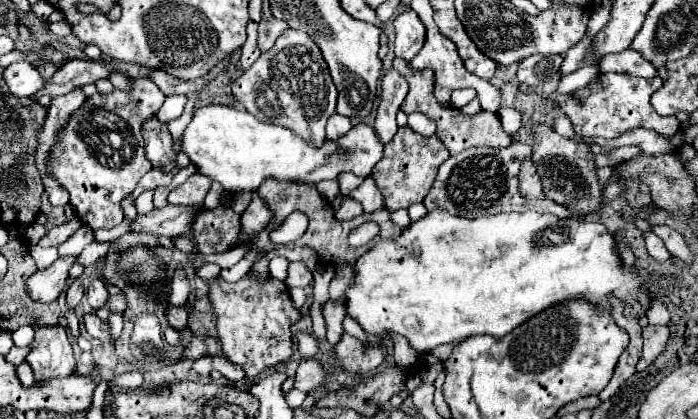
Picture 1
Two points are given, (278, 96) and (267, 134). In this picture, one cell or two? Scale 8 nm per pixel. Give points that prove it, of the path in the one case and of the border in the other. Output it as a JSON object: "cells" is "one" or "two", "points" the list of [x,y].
{"cells":"two","points":[[238,106],[246,109],[263,123],[286,127],[289,131],[300,135],[301,139],[305,140],[305,143],[320,148]]}

